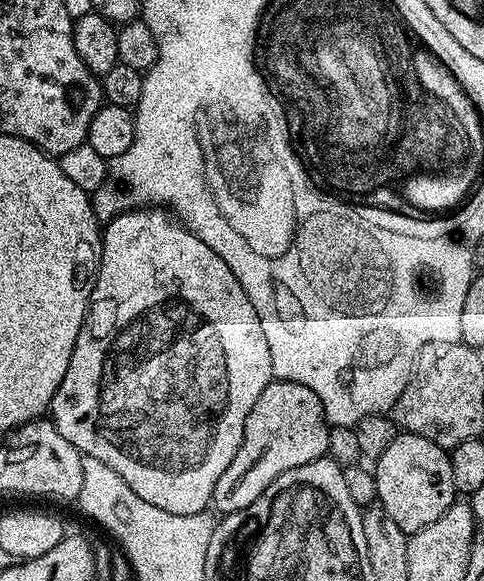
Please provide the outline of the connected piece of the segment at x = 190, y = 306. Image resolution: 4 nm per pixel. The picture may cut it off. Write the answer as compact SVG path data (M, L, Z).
M161 207L128 209L108 218L101 234L101 264L97 267L93 294L89 296L89 310L85 312L79 339L75 339L75 351L71 351L67 375L63 375L63 383L59 383L59 391L55 391L51 406L53 426L67 443L74 445L84 456L107 463L107 467L119 474L119 479L123 479L139 499L155 503L155 507L162 511L171 511L171 515L203 513L210 508L215 483L219 483L223 471L231 467L231 459L235 459L235 451L239 451L239 443L243 443L245 420L247 415L251 415L251 407L255 407L255 399L263 395L263 387L272 380L271 347L267 347L263 323L259 315L255 315L255 307L251 307L251 299L247 299L247 291L239 287L239 279L235 279L231 267L227 267L227 263L223 263L223 259L219 259L203 239L180 224L172 212Z

